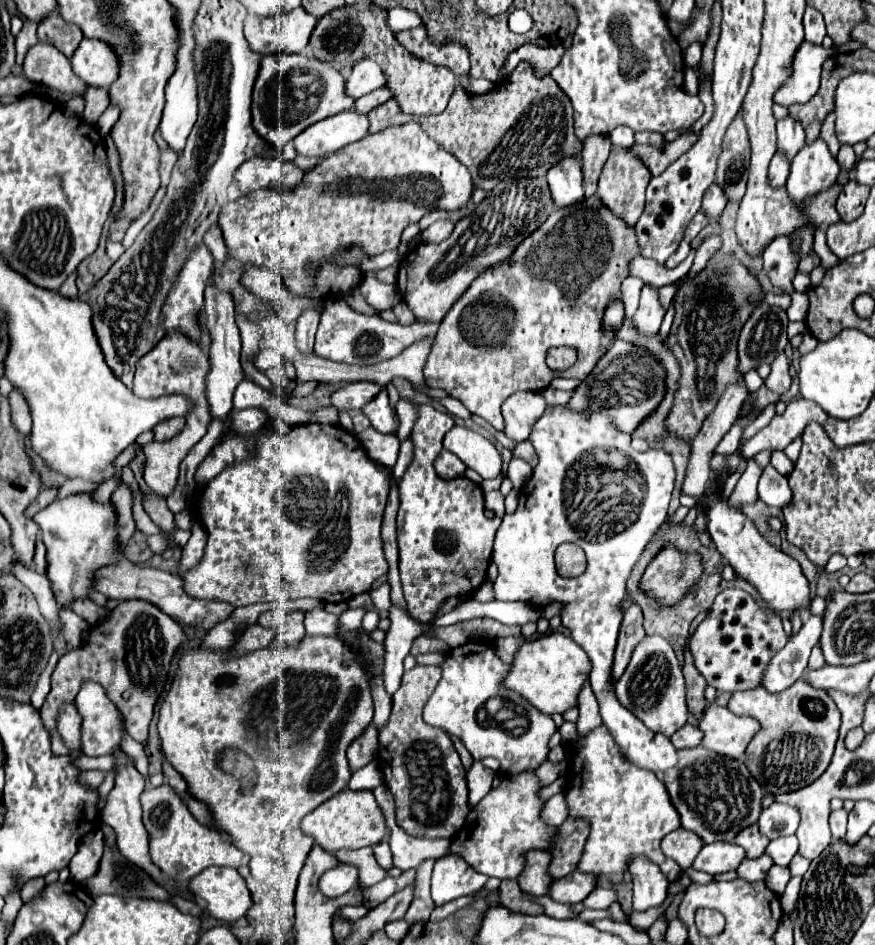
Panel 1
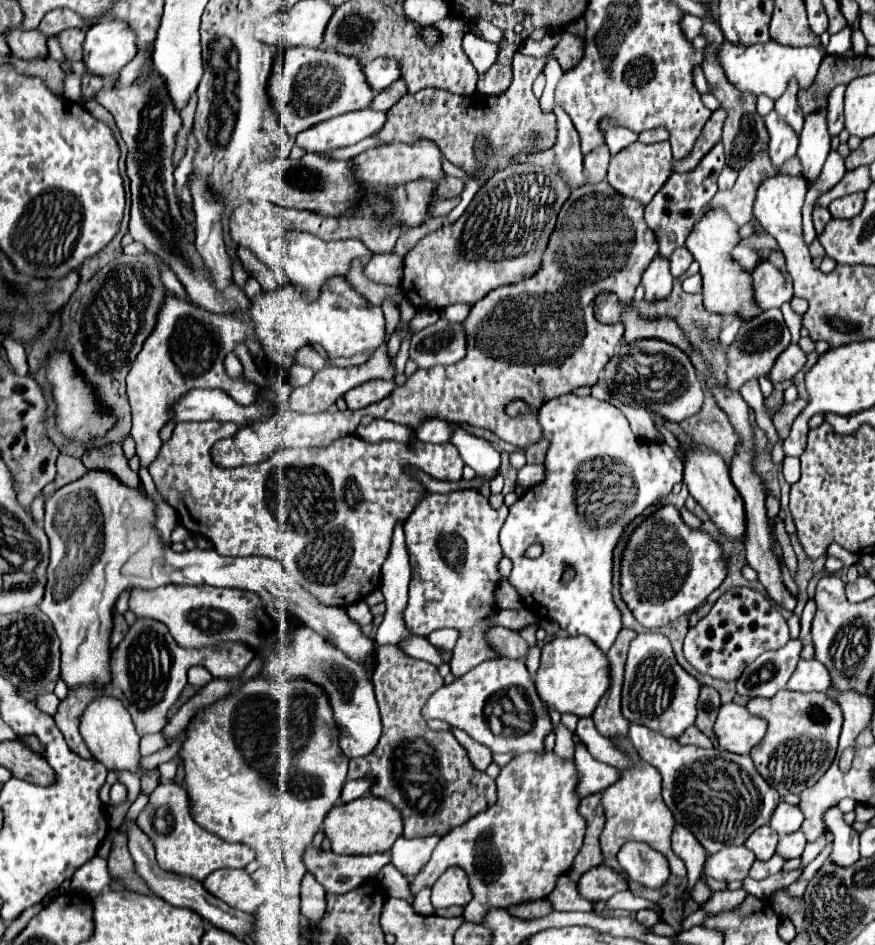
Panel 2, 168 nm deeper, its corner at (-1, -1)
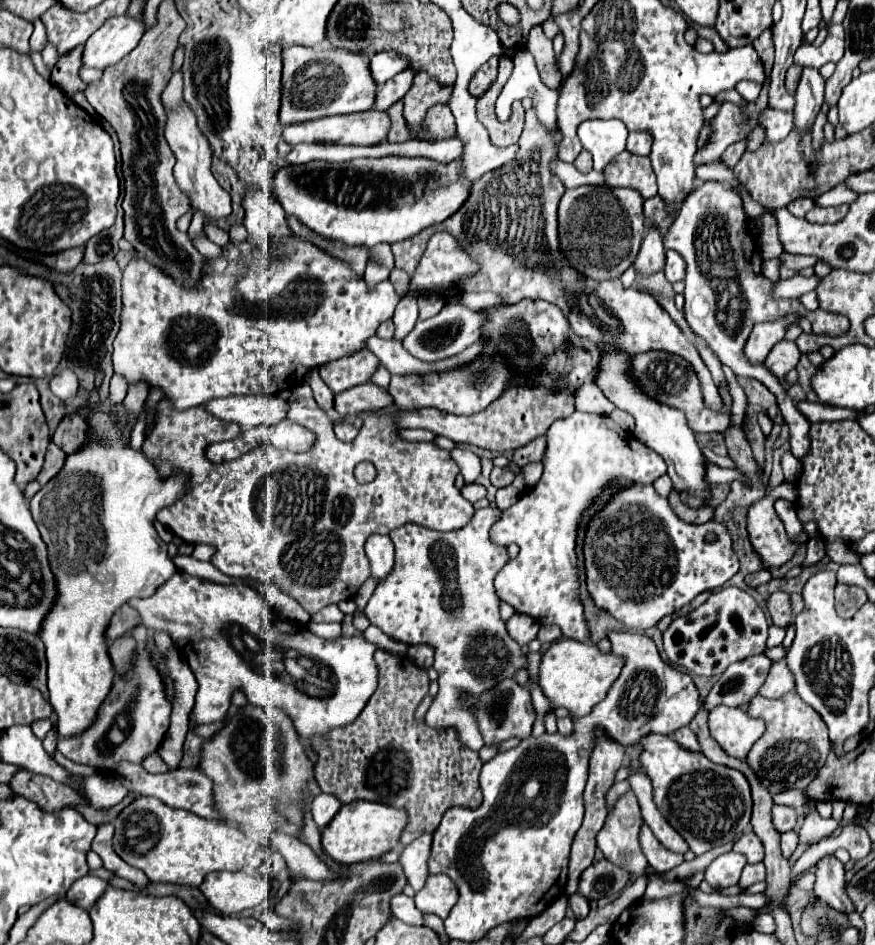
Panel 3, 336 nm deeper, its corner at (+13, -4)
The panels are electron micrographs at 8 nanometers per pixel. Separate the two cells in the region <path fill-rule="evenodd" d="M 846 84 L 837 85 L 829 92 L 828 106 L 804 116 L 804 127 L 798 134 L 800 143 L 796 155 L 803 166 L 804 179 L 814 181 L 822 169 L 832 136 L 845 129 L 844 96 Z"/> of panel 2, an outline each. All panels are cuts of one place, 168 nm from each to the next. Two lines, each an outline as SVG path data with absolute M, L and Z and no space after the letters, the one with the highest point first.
M846 84L837 85L829 92L827 108L827 123L830 136L839 136L845 129L844 96Z
M827 108L804 116L804 127L798 134L800 143L796 155L803 166L804 179L814 181L822 169L829 151L831 138L827 123Z

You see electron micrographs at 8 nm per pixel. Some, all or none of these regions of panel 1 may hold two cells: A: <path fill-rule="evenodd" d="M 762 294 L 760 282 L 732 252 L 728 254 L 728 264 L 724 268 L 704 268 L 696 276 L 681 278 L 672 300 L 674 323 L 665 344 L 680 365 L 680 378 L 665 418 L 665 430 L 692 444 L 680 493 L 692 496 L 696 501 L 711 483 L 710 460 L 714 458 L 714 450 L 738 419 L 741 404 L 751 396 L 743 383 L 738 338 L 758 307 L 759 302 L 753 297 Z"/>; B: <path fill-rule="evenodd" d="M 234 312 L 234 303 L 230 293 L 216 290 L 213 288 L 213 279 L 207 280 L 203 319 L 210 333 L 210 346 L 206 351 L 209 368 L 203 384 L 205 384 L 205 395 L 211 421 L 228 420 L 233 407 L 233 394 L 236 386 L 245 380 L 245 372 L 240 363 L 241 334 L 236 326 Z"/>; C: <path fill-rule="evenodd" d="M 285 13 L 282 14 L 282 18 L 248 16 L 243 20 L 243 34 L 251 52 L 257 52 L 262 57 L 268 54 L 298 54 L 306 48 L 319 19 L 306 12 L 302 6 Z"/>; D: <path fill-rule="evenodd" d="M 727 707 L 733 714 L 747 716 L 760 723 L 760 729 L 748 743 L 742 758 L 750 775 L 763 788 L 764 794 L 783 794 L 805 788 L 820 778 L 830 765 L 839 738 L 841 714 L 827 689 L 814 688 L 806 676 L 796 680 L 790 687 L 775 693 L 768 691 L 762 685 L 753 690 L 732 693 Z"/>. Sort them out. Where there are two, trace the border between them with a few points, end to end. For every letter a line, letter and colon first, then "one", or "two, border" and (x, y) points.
A: two, border (742, 383), (732, 384), (721, 395), (715, 408), (705, 418), (691, 442)
B: one
C: one
D: one

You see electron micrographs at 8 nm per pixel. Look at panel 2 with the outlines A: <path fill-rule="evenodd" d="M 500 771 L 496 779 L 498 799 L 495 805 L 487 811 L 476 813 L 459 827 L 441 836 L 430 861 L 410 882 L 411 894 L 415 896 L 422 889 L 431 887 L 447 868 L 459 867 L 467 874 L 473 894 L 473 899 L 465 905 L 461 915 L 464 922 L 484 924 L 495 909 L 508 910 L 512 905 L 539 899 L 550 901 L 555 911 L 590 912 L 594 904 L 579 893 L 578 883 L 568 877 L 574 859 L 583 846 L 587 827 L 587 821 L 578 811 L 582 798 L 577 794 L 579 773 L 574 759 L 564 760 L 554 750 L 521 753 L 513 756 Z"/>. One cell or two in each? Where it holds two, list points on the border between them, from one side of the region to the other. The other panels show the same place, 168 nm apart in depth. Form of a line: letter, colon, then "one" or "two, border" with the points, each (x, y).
A: two, border (567, 874), (564, 874), (557, 881), (557, 884), (546, 898)

